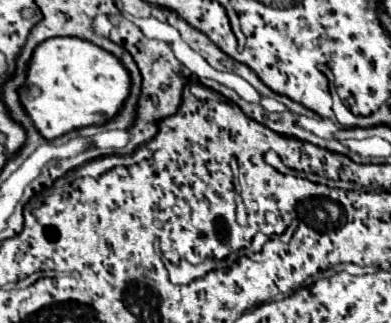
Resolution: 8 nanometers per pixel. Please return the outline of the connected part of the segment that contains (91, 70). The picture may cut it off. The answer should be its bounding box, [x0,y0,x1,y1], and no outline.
[19,38,129,140]

